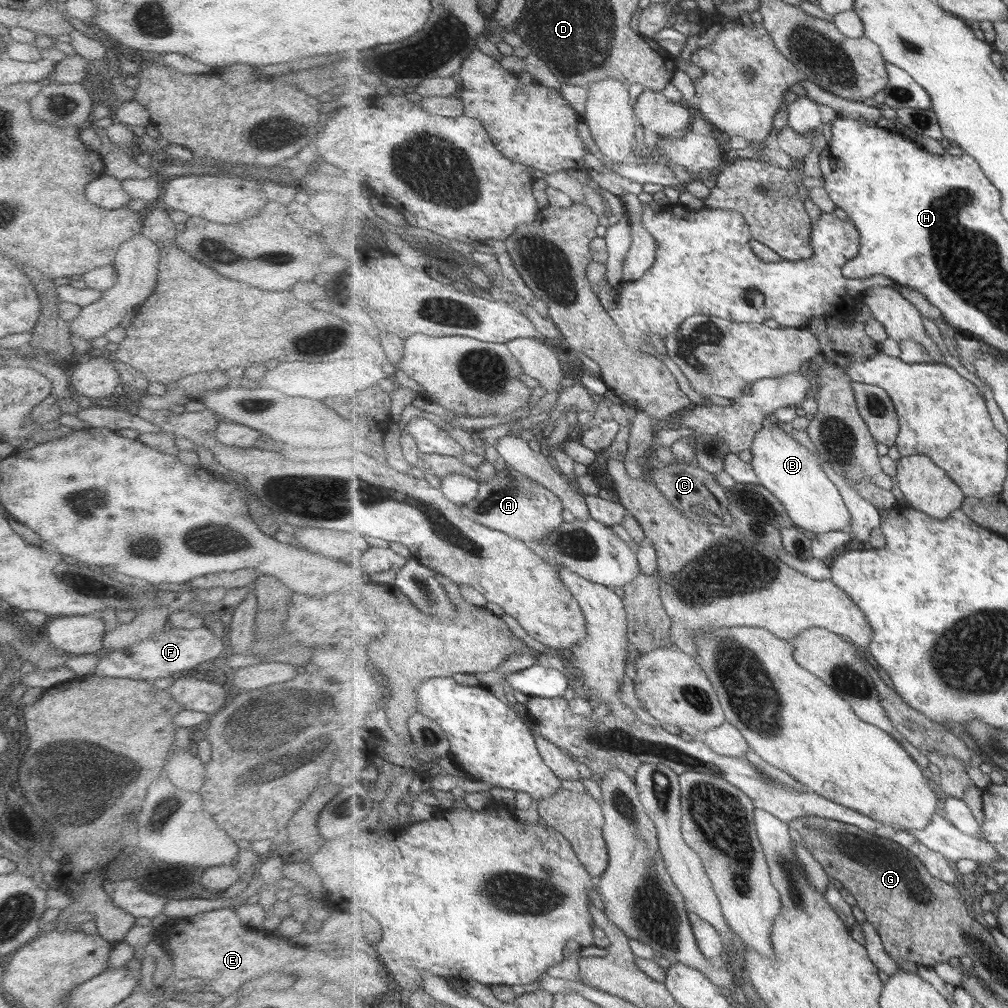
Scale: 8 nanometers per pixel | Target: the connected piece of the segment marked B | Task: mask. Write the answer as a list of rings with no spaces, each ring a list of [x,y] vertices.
[[[768,421],[764,428],[757,432],[751,453],[750,464],[759,477],[757,484],[781,503],[796,528],[814,535],[840,531],[851,526],[852,516],[841,490],[827,478],[815,454],[803,444],[799,444],[781,426],[772,425]]]

